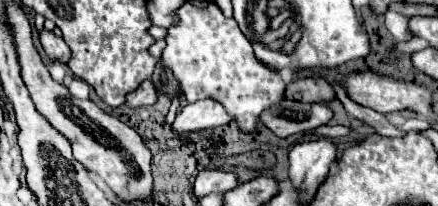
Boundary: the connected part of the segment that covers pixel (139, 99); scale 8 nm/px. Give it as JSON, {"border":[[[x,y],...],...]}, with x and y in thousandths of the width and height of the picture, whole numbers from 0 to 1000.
{"border":[[[331,388],[308,447],[290,466],[290,515],[317,524],[317,515],[345,515],[358,495],[358,427],[349,417],[345,388]]]}

